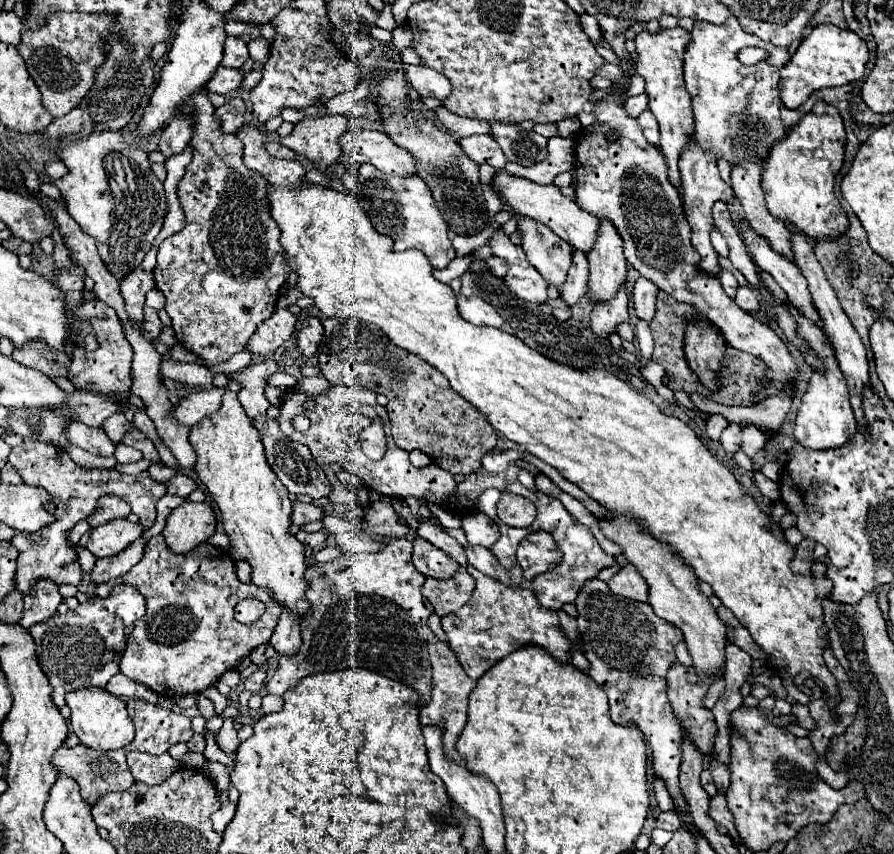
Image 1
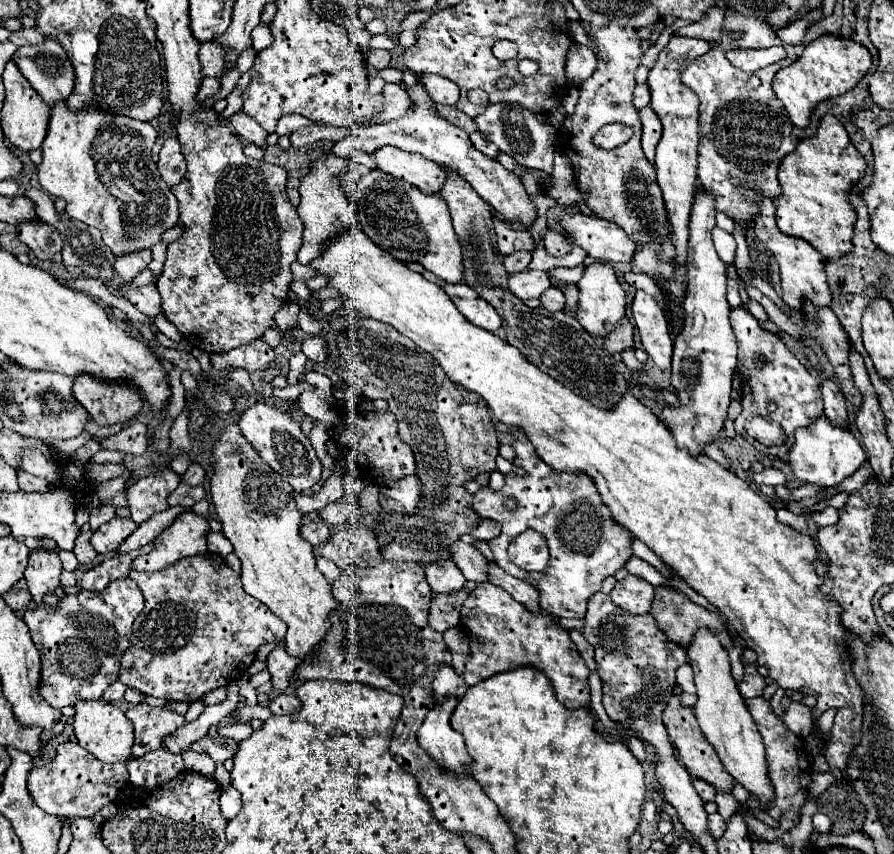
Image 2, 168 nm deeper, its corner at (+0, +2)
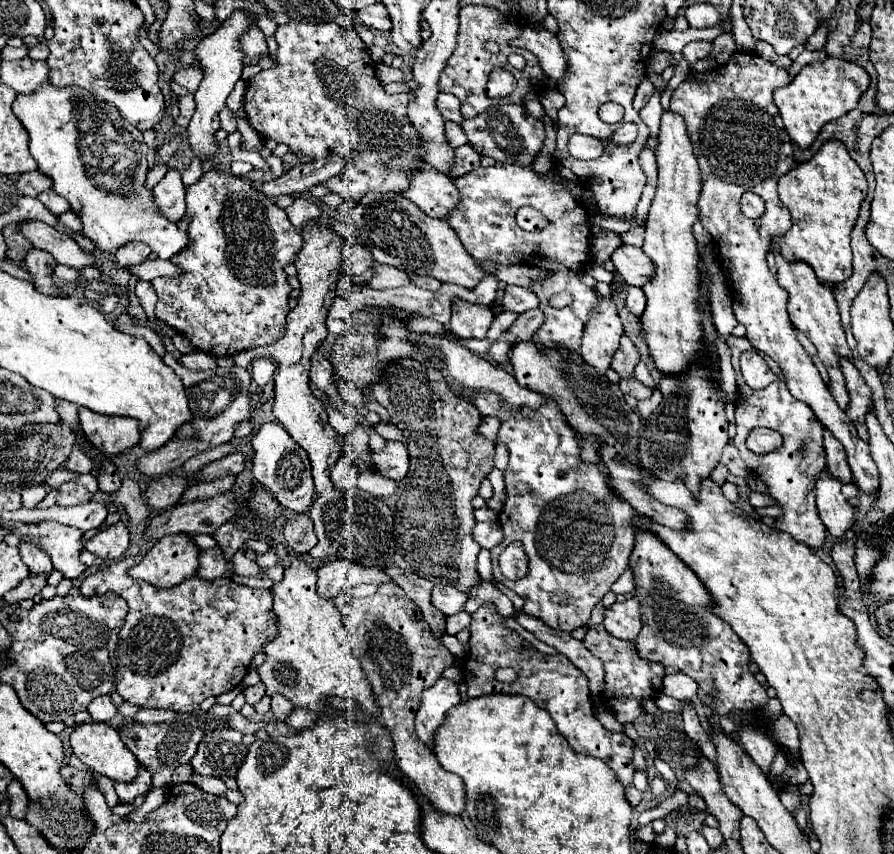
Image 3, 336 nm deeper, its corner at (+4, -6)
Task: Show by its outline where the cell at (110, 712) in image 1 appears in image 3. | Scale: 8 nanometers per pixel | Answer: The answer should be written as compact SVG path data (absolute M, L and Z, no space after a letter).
M90 722L90 724L80 724L74 728L70 734L70 746L72 752L94 772L108 776L112 780L122 780L122 782L132 782L136 776L136 756L128 750L128 746L122 742L120 734L116 728L104 724L104 722Z

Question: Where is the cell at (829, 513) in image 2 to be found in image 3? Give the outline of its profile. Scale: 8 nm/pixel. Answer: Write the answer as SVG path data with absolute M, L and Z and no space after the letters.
M828 468L818 472L814 480L814 496L816 496L816 506L820 512L820 518L826 526L826 530L840 538L848 528L854 526L854 510L848 504L848 500L840 494L842 480L834 478Z

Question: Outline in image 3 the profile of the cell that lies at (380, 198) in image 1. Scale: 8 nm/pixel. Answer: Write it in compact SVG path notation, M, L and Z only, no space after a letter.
M366 192L358 206L350 210L350 216L356 224L360 244L370 248L374 260L380 264L396 266L416 276L432 276L440 282L452 282L464 288L474 288L484 278L484 272L460 244L450 224L440 218L424 216L424 212L402 194Z

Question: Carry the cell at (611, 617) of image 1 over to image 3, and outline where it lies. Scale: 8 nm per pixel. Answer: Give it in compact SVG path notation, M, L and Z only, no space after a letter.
M604 624L588 626L586 636L584 636L584 646L602 660L606 676L604 676L604 692L600 694L602 704L606 710L612 712L612 716L620 724L634 724L642 720L644 700L656 700L662 694L662 680L664 680L664 664L654 662L654 660L644 660L636 652L636 642L634 640L620 640L614 638L608 630L604 630Z

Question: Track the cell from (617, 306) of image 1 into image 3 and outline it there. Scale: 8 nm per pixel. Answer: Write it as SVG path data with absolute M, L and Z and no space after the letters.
M624 334L622 340L620 340L620 348L616 350L610 366L612 366L622 378L626 378L626 376L632 376L632 370L634 370L634 366L638 364L638 360L640 360L640 354L638 354L636 346L634 346L632 340Z

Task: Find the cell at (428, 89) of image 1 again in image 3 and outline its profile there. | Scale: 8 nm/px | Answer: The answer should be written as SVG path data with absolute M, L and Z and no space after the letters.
M440 92L438 98L436 98L436 108L444 116L444 120L462 122L462 116L460 116L460 100L456 96L446 94L446 92Z

